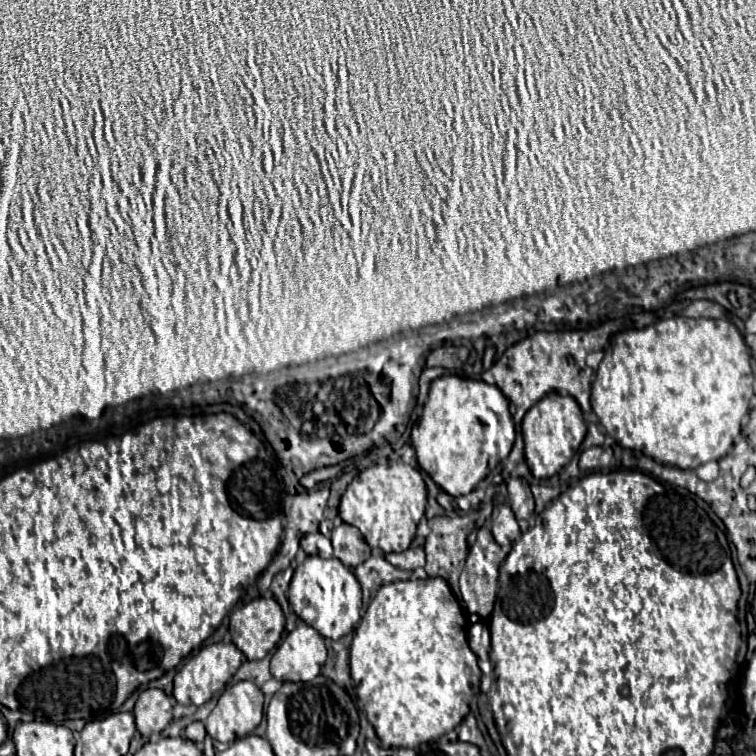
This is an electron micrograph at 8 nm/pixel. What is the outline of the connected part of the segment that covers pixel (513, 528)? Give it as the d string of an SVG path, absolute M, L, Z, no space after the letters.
M497 504L493 508L493 516L491 516L491 532L497 540L497 544L507 546L513 544L521 538L521 530L519 524L515 520L515 514L511 510L511 506L507 504Z

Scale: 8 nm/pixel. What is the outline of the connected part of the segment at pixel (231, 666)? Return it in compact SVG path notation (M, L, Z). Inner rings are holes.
M217 642L217 644L209 644L203 646L199 650L199 654L191 656L185 660L185 664L181 666L181 670L175 676L175 688L173 688L173 696L179 704L195 704L195 706L203 706L207 700L211 700L213 696L221 694L225 690L225 684L233 678L233 674L237 672L237 668L243 662L243 654L235 644L225 644L225 642Z

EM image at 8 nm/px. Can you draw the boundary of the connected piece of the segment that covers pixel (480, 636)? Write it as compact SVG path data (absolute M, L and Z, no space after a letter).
M483 621L472 624L468 631L467 640L471 650L477 654L479 660L489 658L491 637L487 624Z

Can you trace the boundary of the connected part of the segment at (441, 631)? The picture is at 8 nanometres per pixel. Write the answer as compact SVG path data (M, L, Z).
M443 578L391 582L377 590L355 630L349 656L359 704L365 706L367 720L375 728L381 746L417 748L451 732L467 716L471 698L481 692L481 670L465 642L465 624L469 624L465 610Z

